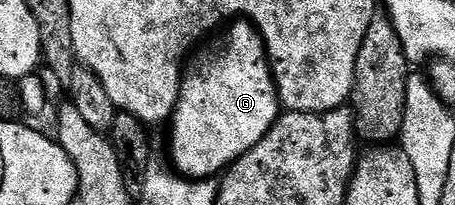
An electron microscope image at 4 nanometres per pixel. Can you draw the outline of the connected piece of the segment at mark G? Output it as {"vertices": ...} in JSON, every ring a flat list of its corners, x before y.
{"vertices":[[233,20,220,35,213,45,205,44,187,62,180,98,170,118,171,168,194,181,223,174,275,127,282,112,264,41,252,22]]}

